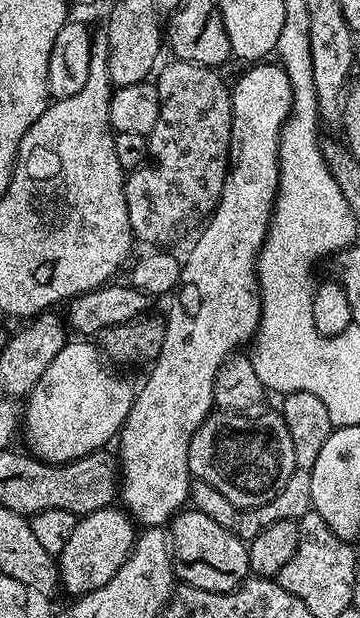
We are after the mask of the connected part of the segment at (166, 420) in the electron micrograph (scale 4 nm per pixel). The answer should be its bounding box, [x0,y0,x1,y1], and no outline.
[117,64,293,527]

